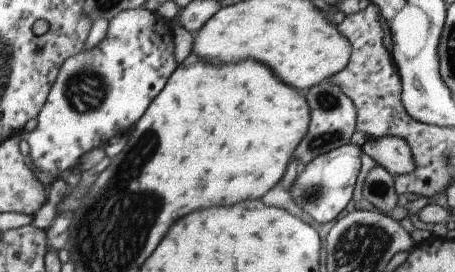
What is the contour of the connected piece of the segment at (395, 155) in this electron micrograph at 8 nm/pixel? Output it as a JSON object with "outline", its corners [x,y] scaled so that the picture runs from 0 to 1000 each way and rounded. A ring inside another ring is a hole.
{"outline":[[[877,500],[818,504],[793,529],[793,548],[862,651],[895,643],[912,621],[901,540]]]}

